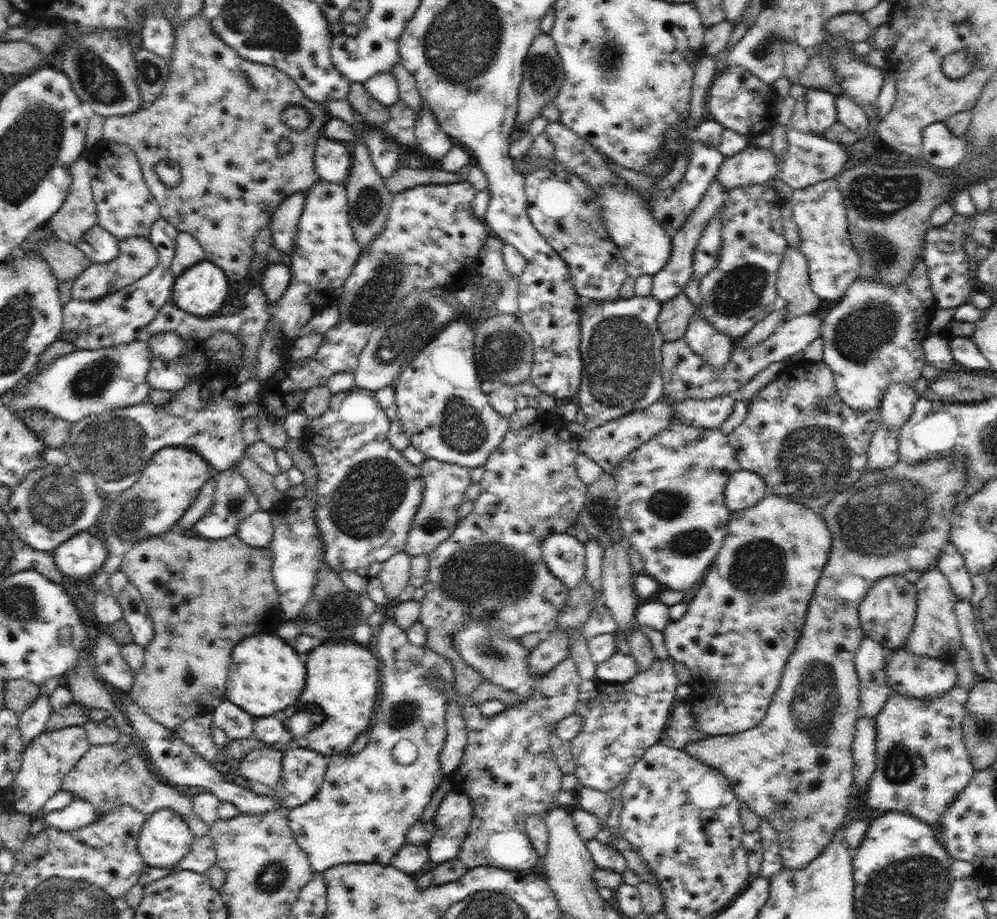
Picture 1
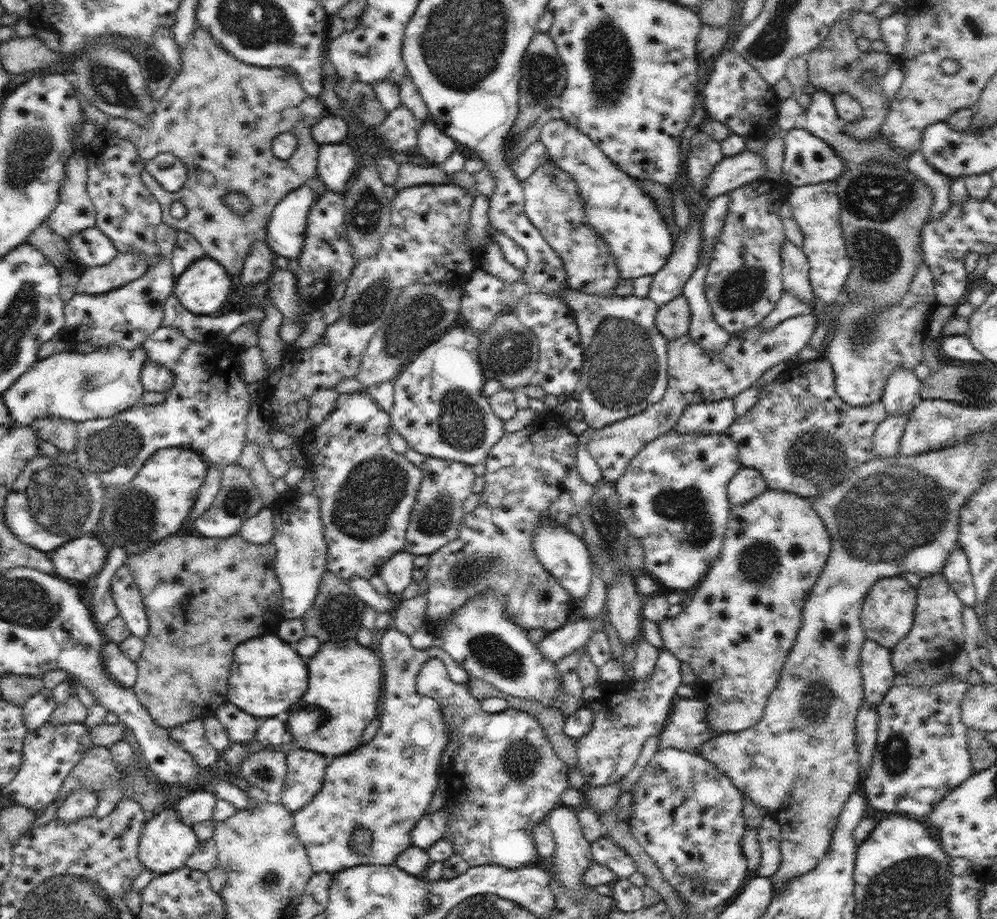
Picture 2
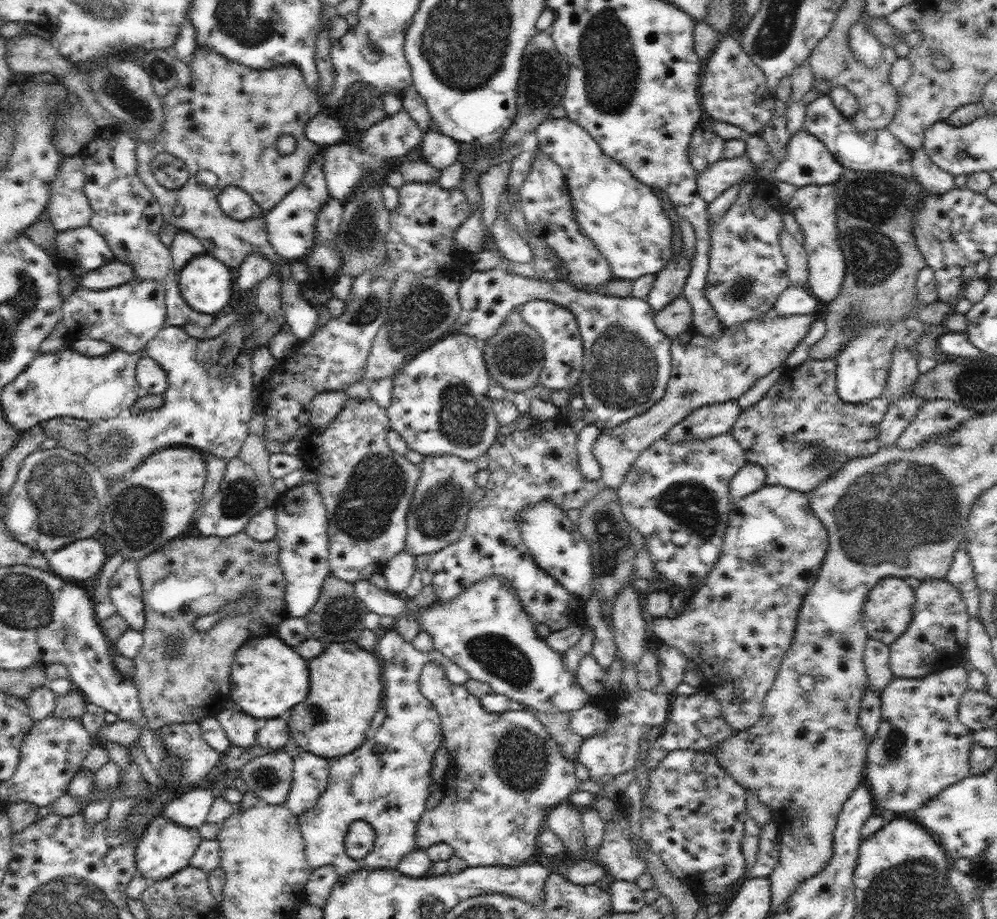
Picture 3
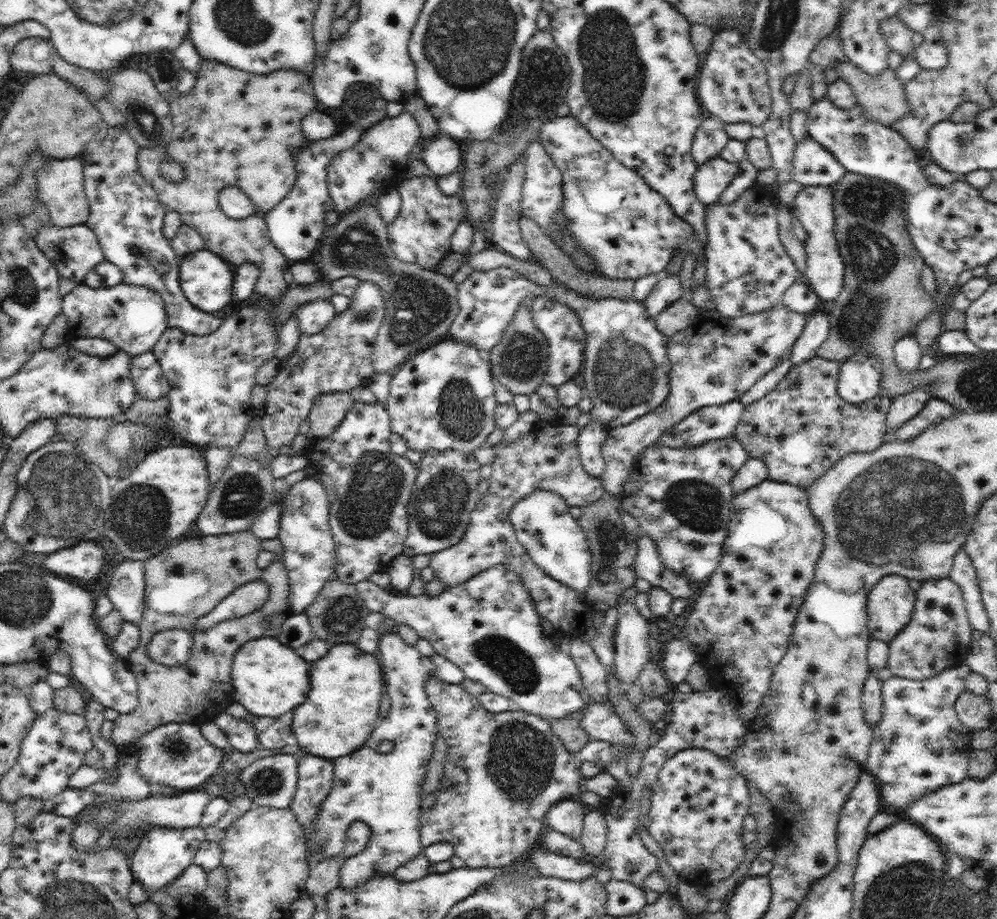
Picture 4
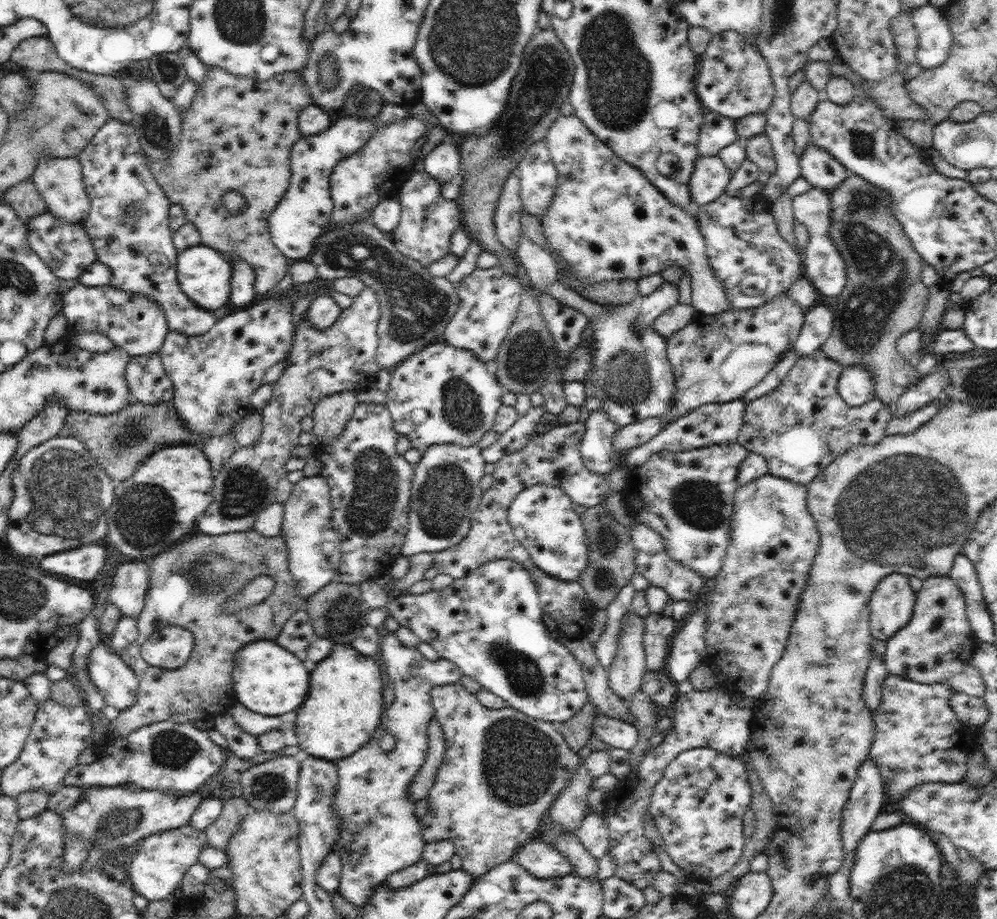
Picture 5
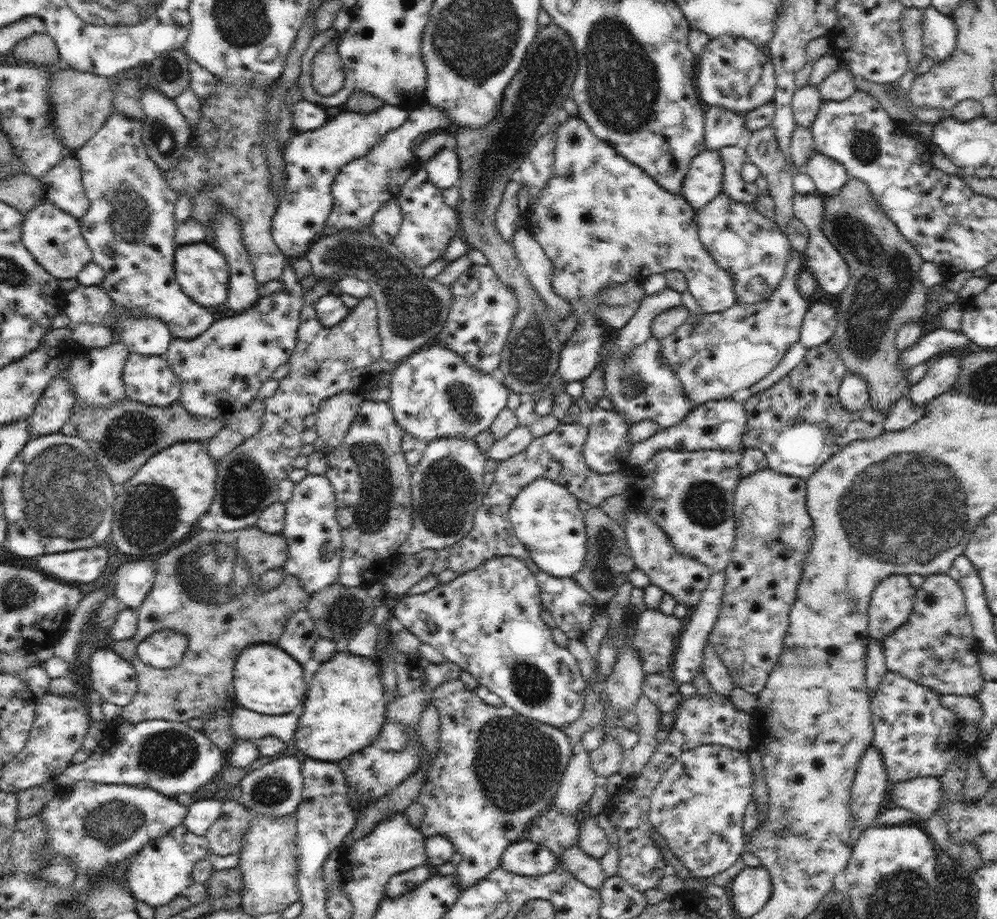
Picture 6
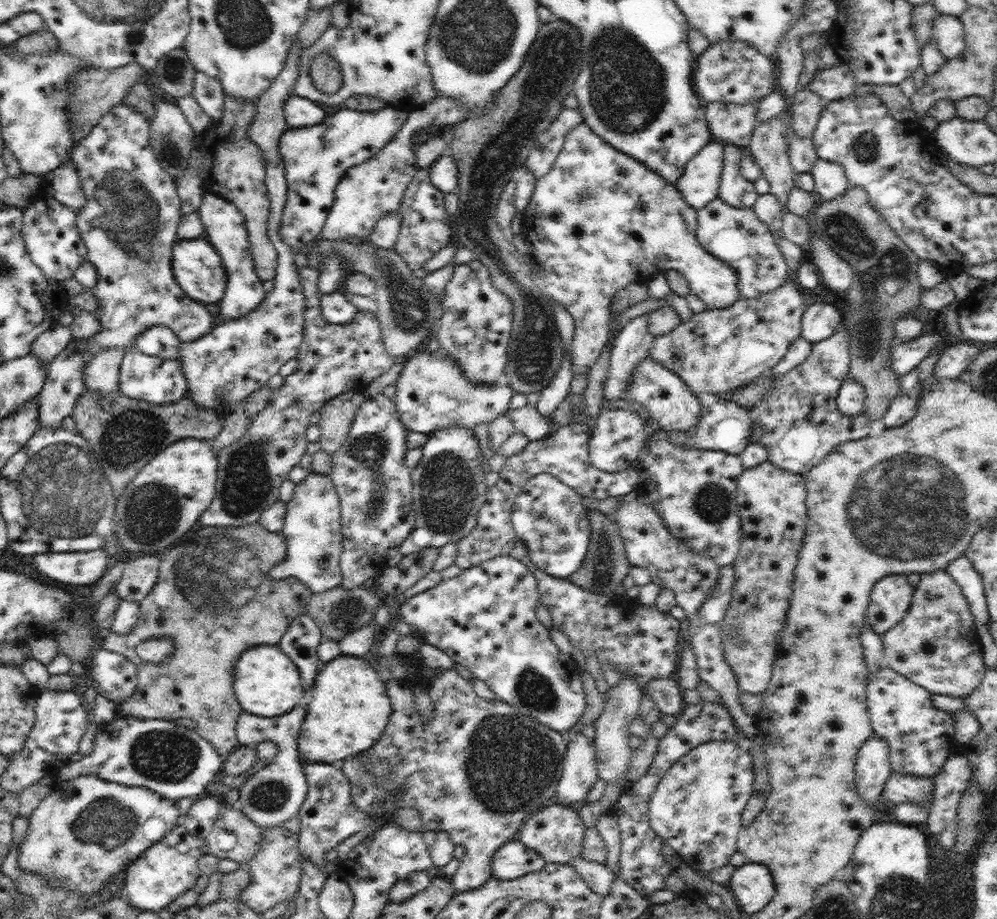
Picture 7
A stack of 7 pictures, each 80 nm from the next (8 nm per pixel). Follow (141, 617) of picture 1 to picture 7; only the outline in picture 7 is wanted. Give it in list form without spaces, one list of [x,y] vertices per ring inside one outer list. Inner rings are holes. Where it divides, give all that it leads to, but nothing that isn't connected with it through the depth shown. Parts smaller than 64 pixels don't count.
[[[161,554],[133,556],[128,560],[120,581],[115,584],[119,598],[141,603],[158,582],[158,566]]]

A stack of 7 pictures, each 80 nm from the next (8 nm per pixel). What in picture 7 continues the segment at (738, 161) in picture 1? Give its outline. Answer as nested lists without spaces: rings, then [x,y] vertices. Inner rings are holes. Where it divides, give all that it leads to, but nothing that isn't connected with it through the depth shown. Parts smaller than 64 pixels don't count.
[[[712,141],[702,147],[686,163],[676,184],[684,200],[696,210],[706,206],[719,196],[719,184],[723,173],[723,143]]]

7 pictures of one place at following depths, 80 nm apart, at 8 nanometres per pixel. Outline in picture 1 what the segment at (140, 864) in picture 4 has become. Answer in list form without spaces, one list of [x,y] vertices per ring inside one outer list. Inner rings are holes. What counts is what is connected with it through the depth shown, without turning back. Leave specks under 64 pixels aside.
[[[158,809],[143,824],[138,851],[148,867],[170,870],[190,852],[194,838],[189,824],[177,812]]]

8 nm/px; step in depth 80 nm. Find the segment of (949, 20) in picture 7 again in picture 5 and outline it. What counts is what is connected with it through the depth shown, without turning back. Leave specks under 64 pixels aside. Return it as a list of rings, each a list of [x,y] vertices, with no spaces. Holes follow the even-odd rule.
[[[928,3],[908,9],[918,35],[917,59],[924,69],[938,68],[949,57],[952,33],[946,16]]]

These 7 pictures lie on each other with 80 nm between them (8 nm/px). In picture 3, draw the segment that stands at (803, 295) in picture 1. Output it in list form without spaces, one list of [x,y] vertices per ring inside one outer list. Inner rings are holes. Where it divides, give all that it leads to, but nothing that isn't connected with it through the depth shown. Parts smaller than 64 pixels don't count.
[[[783,227],[779,234],[781,251],[786,258],[789,285],[808,288],[807,252],[786,229]]]

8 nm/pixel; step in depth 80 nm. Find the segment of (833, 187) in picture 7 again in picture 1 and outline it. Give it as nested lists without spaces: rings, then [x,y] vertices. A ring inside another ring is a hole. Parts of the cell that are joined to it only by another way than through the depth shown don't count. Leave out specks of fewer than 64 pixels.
[[[787,129],[787,148],[780,160],[779,182],[787,189],[806,188],[821,180],[835,177],[844,170],[848,161],[846,146],[838,141],[827,139],[816,133],[806,133],[796,129]]]

